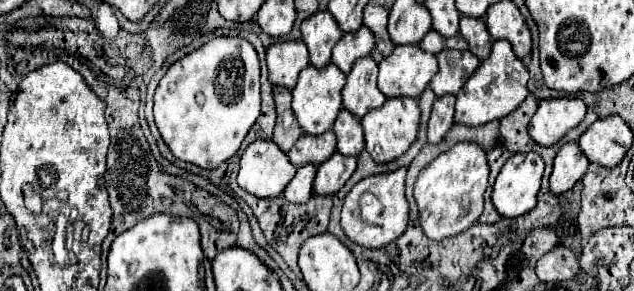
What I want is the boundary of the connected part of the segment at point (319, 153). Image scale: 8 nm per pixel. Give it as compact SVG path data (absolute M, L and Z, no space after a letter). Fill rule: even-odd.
M327 130L319 136L303 134L295 142L295 146L287 152L287 156L297 168L305 166L305 164L317 166L317 164L325 162L335 152L335 146L337 146L337 140L335 140L335 134L331 130Z

